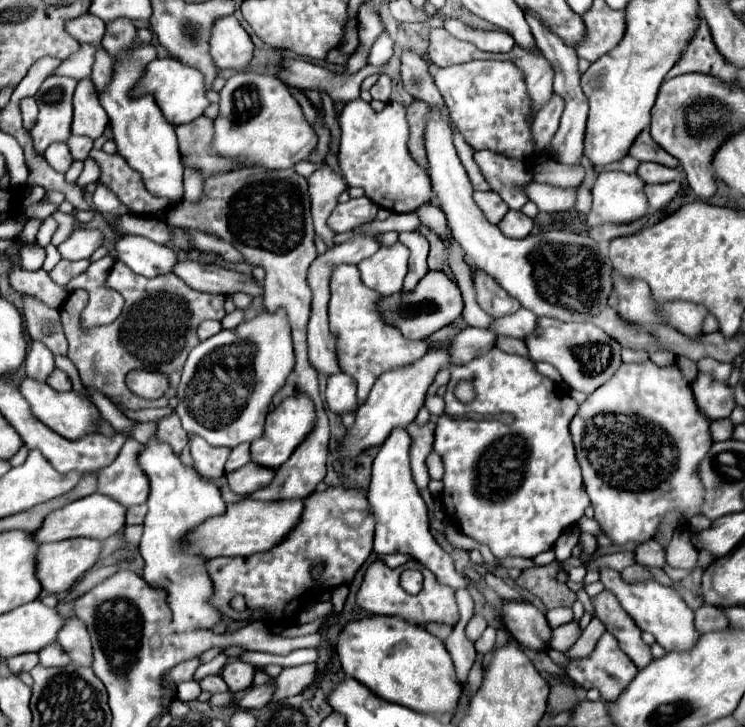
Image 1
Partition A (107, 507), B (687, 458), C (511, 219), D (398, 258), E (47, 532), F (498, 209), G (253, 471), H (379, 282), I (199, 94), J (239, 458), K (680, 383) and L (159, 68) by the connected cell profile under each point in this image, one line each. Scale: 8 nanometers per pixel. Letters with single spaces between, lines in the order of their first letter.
A E
B K
C
D H
F
G
I L
J

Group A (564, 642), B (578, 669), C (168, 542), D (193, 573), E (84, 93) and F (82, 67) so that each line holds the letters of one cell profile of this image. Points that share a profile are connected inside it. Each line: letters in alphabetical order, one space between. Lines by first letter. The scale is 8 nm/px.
A
B
C D
E
F

